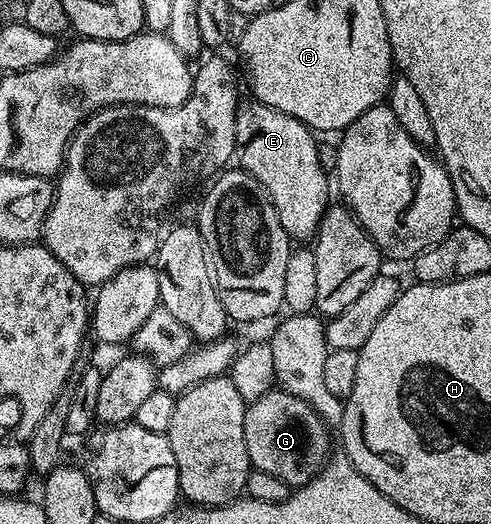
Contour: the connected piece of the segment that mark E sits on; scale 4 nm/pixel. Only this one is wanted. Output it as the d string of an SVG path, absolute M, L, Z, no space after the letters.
M249 101L250 103L243 102L239 106L238 112L236 113L236 141L234 142L236 148L236 159L239 163L241 170L247 171L259 185L266 190L266 195L270 199L270 204L276 209L276 217L280 217L280 225L284 229L284 233L290 236L291 240L294 241L310 241L317 236L318 226L320 221L324 217L327 207L331 206L332 199L330 199L330 191L332 195L332 183L326 180L326 171L322 168L322 159L318 156L318 143L316 140L315 132L311 131L309 127L305 127L300 121L296 121L296 117L292 117L288 113L283 111L277 111L272 109L268 105L259 103L257 101Z

